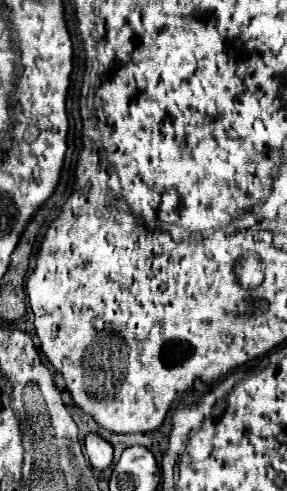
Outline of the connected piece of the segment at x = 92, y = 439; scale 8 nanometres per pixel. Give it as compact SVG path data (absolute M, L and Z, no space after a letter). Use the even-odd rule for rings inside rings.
M95 432L85 436L85 452L89 456L91 466L97 470L105 470L113 462L113 446Z

